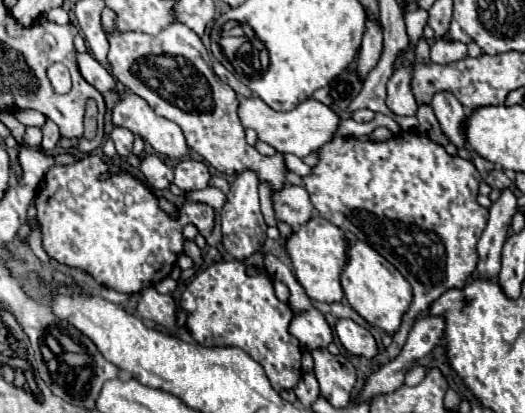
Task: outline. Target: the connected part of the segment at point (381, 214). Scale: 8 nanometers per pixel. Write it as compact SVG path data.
M416 131L394 135L388 141L334 137L330 143L326 143L326 147L318 149L318 163L312 167L310 175L302 177L302 185L308 191L312 205L320 211L324 219L374 247L412 285L414 299L404 315L404 321L400 329L392 335L392 345L386 347L384 355L374 357L376 363L386 363L402 351L418 313L426 313L430 303L438 299L444 291L452 287L462 287L472 277L478 263L476 245L488 221L488 209L476 203L480 181L482 177L470 161L458 155L448 155L442 145Z

